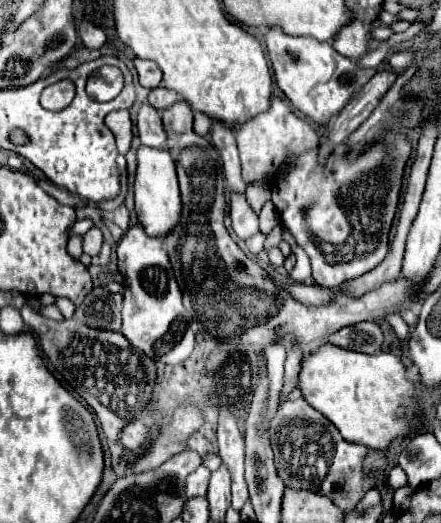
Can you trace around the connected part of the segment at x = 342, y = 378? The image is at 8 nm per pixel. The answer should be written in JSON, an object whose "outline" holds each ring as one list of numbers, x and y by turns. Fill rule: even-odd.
{"outline":[[323,343,303,357,299,389,303,399,331,419,347,441,361,443,369,449,389,447,393,439,405,437,409,427,413,429,419,425,413,405,415,387,401,359,391,353,365,355,333,343]]}

